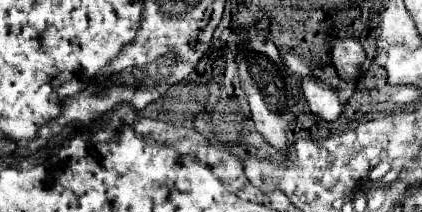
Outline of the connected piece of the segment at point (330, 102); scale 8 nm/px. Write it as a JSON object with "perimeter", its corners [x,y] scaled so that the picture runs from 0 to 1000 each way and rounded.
{"perimeter":[[[723,368],[718,377],[718,443],[732,491],[732,519],[746,547],[756,547],[775,575],[794,575],[803,557],[808,491],[803,491],[803,462],[784,406],[775,406],[746,368]]]}

